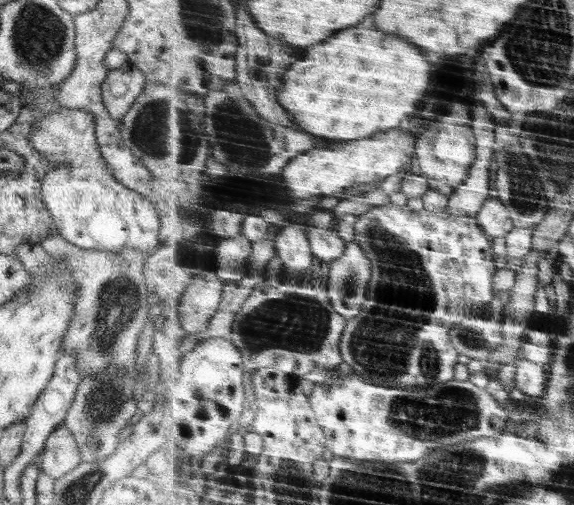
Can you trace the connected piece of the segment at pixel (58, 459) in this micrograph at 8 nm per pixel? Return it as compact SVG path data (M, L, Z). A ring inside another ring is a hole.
M61 425L49 435L37 465L41 473L57 479L81 463L81 453L72 434Z

